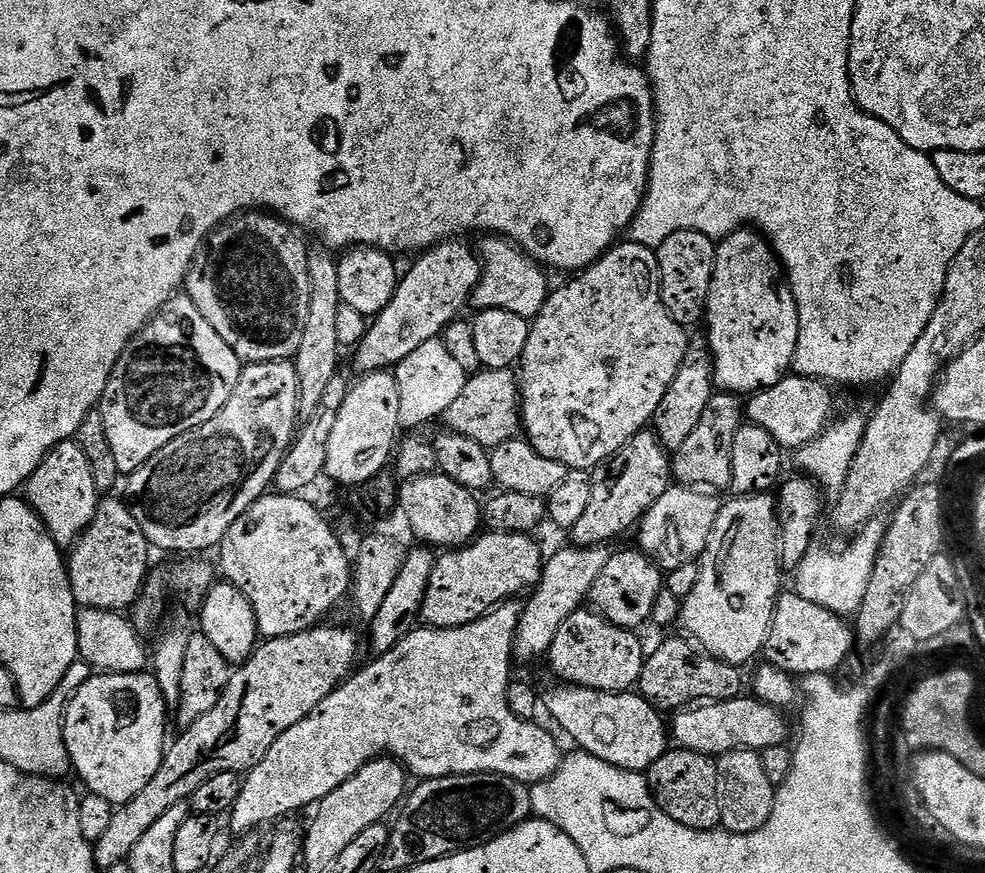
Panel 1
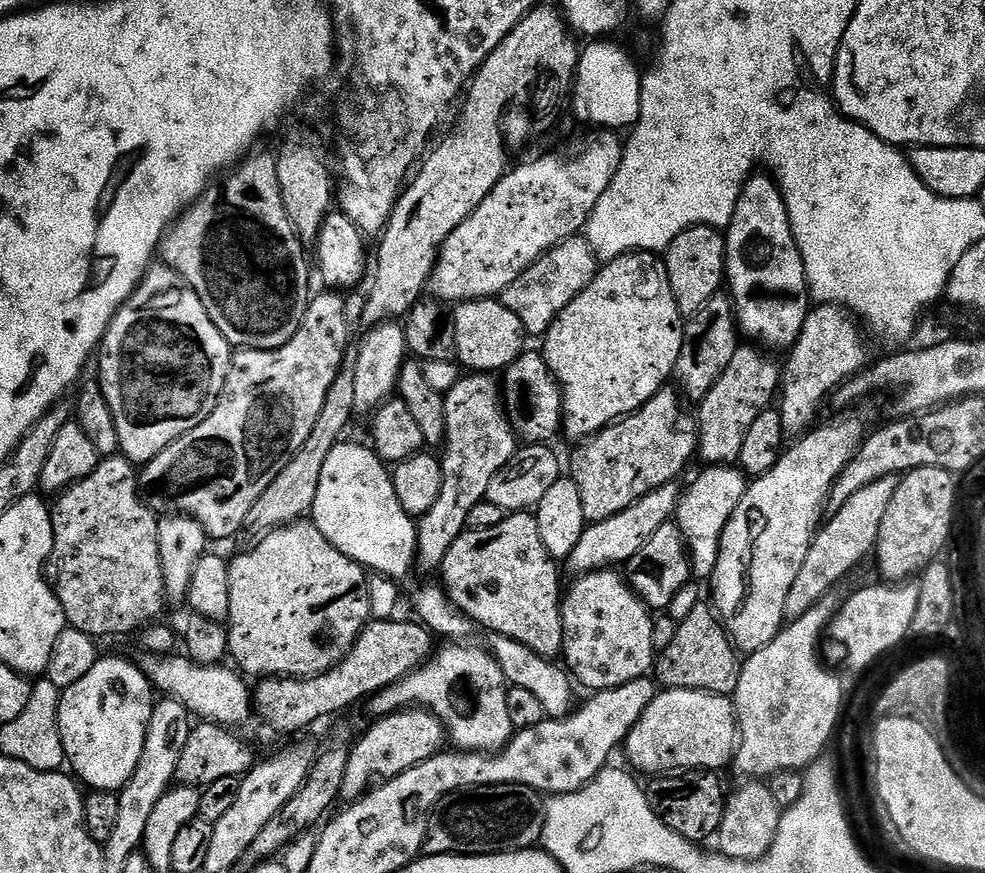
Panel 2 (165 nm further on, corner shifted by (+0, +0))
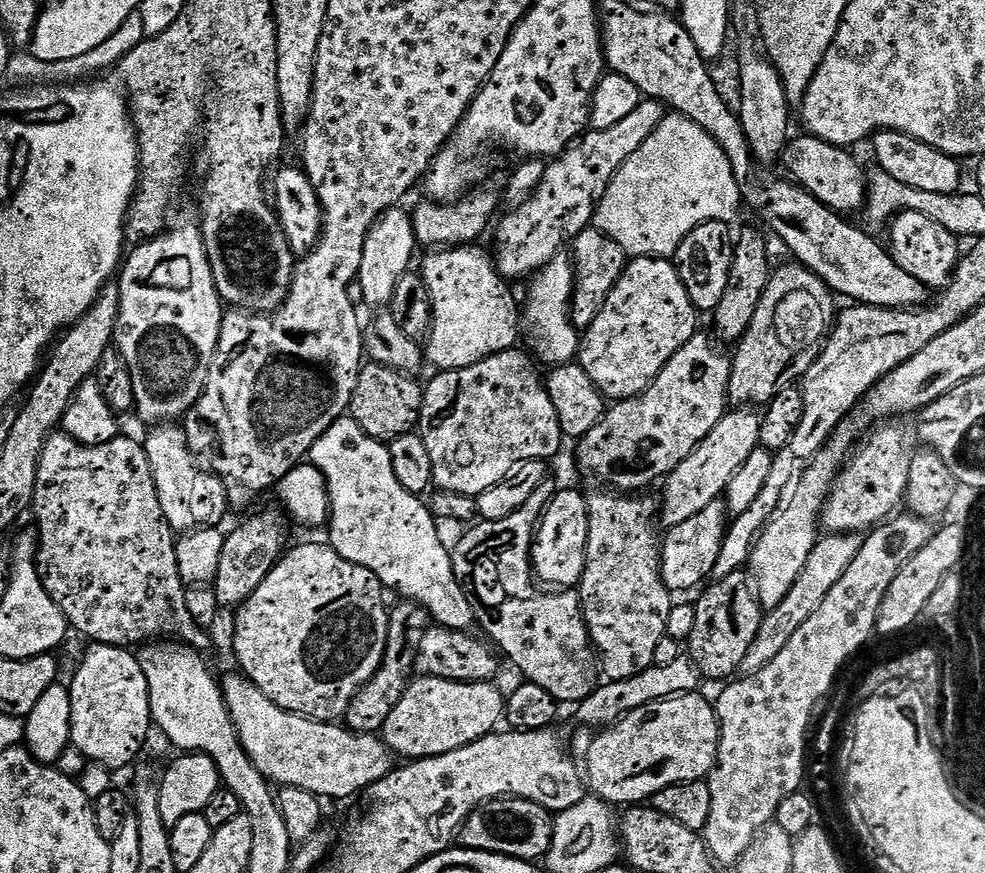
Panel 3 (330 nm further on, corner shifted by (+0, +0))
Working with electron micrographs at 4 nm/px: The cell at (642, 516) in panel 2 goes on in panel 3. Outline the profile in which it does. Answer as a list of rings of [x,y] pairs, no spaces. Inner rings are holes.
[[[728,410],[724,417],[706,434],[700,445],[686,457],[663,481],[664,520],[668,528],[694,518],[694,514],[706,510],[710,502],[721,499],[727,493],[730,478],[750,458],[760,443],[760,416],[752,410]]]

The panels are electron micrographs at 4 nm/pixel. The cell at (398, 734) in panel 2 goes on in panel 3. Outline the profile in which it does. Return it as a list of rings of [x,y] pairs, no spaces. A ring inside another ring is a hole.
[[[420,676],[409,683],[407,690],[402,694],[398,706],[390,710],[382,729],[382,739],[389,752],[405,761],[425,760],[431,756],[450,754],[450,750],[458,750],[462,746],[470,746],[470,742],[478,742],[478,738],[488,736],[497,731],[498,725],[504,720],[505,693],[496,689],[495,683],[467,684],[454,682],[446,678]]]

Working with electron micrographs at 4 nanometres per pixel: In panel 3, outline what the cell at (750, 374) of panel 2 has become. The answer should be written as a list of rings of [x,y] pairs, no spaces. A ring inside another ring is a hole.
[[[795,262],[777,267],[768,277],[766,290],[760,296],[758,310],[754,310],[754,318],[746,334],[735,345],[731,353],[732,369],[728,383],[728,403],[732,406],[767,406],[784,388],[795,385],[810,370],[810,366],[818,358],[820,349],[828,338],[838,315],[837,301],[833,293],[809,268]]]

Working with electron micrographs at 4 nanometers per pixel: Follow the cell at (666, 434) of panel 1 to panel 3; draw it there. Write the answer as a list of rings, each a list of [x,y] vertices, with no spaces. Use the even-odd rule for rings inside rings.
[[[744,228],[738,232],[732,246],[732,265],[730,278],[726,282],[726,294],[722,294],[722,302],[718,302],[714,309],[717,332],[715,335],[721,341],[724,339],[732,346],[746,334],[750,321],[754,318],[754,310],[758,310],[760,296],[768,285],[768,277],[773,271],[773,265],[768,265],[768,244],[764,241],[763,234],[756,228]]]

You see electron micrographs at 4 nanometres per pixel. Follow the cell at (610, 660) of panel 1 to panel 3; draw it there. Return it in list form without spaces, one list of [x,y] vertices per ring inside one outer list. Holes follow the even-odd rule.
[[[600,491],[604,492],[587,497],[586,562],[578,591],[588,637],[592,639],[603,679],[625,680],[642,674],[642,670],[654,664],[654,650],[666,635],[666,618],[670,618],[674,596],[662,582],[662,540],[648,521],[651,506],[628,494]]]

